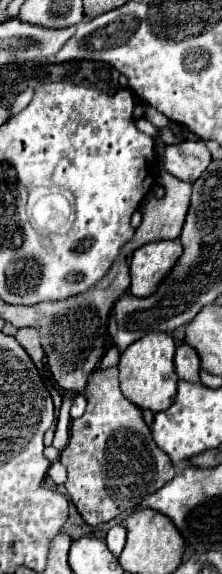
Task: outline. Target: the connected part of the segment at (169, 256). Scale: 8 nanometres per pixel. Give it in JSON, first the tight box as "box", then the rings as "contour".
{"box":[131,239,183,297],"contour":[[[177,239],[153,241],[139,247],[131,259],[131,287],[135,297],[147,297],[155,291],[167,271],[175,265],[183,247]]]}

